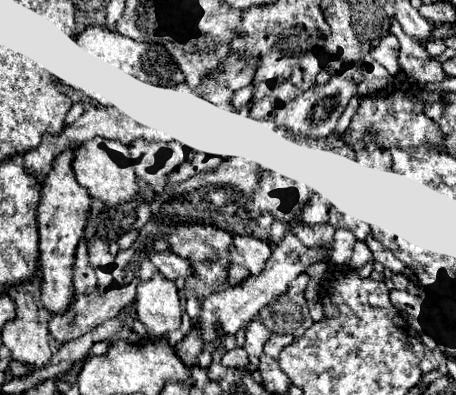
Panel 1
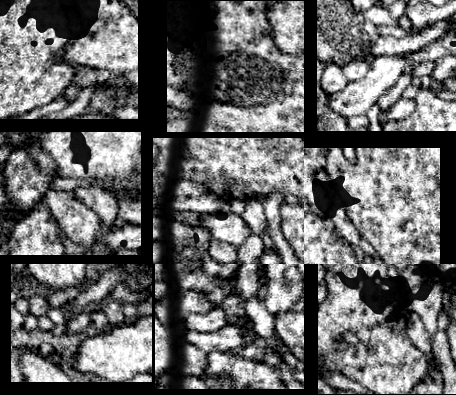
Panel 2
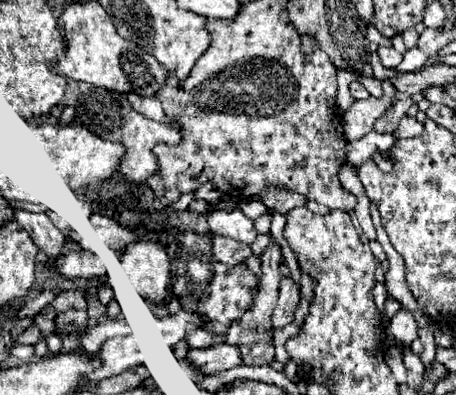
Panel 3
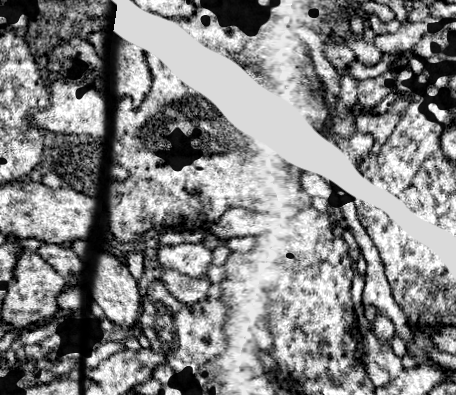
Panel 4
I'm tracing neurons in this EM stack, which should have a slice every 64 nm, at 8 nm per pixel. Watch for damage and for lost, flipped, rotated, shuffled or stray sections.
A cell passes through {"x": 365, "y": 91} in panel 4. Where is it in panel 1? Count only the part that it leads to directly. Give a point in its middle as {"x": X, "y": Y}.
{"x": 416, "y": 63}

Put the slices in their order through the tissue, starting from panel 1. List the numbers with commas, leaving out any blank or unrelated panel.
1, 2, 3, 4

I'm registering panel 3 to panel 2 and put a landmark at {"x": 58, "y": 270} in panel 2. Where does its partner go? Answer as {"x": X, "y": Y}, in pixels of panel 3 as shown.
{"x": 2, "y": 296}

